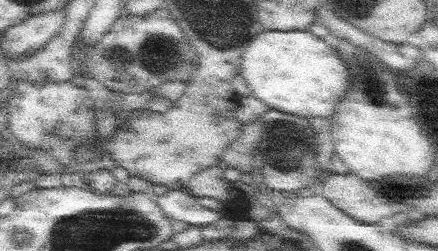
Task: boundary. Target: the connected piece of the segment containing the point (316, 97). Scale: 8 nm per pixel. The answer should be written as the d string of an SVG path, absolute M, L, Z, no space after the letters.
M263 31L257 34L242 55L240 72L251 86L254 97L265 101L270 108L301 117L331 118L341 99L350 90L349 69L343 63L337 47L331 47L325 43L325 39L319 39L311 31Z

